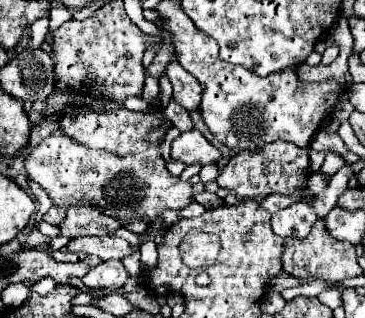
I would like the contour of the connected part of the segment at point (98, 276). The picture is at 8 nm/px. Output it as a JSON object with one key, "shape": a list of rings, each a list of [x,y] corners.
{"shape":[[[104,261],[88,271],[88,275],[82,277],[82,283],[88,289],[110,289],[116,291],[124,285],[128,279],[128,273],[120,261]]]}

